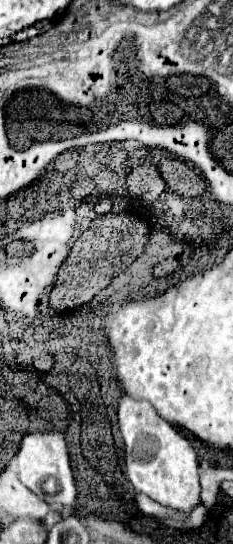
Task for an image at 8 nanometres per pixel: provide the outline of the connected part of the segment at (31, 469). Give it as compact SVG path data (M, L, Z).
M36 432L36 434L26 434L22 438L20 450L16 454L18 468L22 482L36 492L46 502L58 502L58 504L74 504L78 490L74 484L73 471L70 465L68 445L64 440L62 432Z

